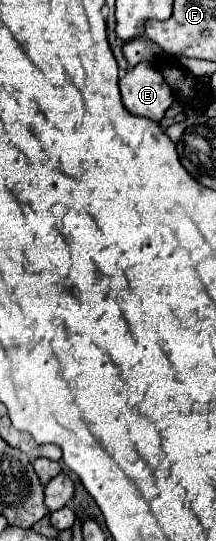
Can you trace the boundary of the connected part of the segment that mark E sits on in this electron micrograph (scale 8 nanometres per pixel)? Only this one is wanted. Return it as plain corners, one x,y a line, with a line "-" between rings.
140,62
128,70
128,74
120,78
120,92
124,106
132,114
156,122
160,122
174,102
174,92
150,62

